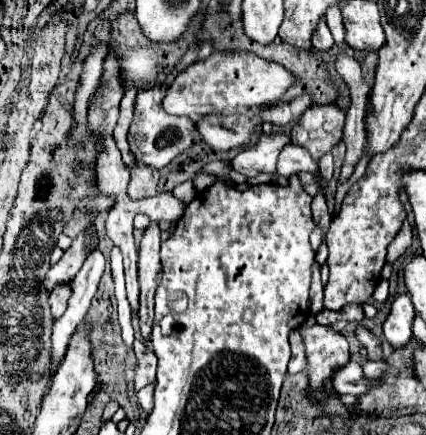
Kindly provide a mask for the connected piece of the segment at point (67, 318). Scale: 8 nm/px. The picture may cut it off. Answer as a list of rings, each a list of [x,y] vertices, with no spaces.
[[[97,249],[87,257],[81,271],[75,275],[75,279],[71,283],[73,297],[69,299],[67,311],[61,315],[61,319],[55,321],[53,335],[51,335],[51,341],[53,341],[53,347],[51,347],[53,371],[57,369],[59,361],[63,359],[73,331],[85,319],[85,315],[89,311],[89,305],[91,305],[91,299],[93,299],[93,295],[95,295],[95,291],[99,287],[103,271],[105,271],[105,257]]]

